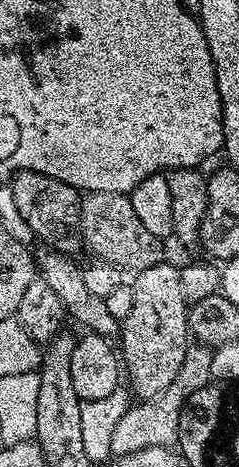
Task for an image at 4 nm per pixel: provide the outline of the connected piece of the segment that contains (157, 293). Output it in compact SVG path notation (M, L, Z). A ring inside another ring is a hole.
M160 262L149 266L144 272L134 277L133 310L121 322L121 364L127 367L127 376L131 379L129 388L139 400L154 400L162 394L177 378L177 370L181 370L181 362L185 362L185 354L189 347L187 330L187 309L189 301L181 294L181 274L176 265Z

